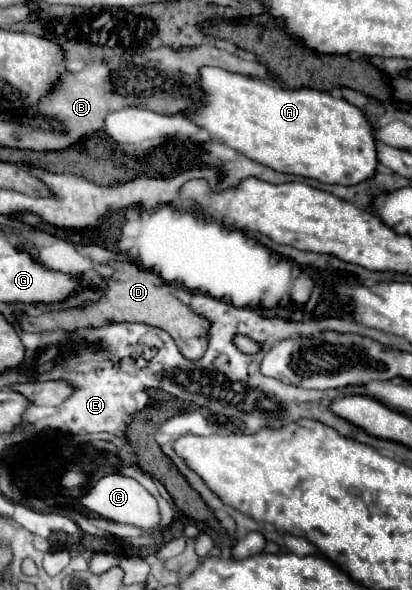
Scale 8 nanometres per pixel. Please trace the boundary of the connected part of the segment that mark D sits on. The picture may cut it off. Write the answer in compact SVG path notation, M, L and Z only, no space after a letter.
M110 261L112 267L112 277L108 279L104 295L96 303L86 303L82 307L72 307L72 309L60 309L60 311L46 311L38 317L26 315L26 313L16 313L16 321L24 331L30 333L42 333L42 331L74 331L80 327L100 327L106 321L134 321L134 323L146 323L158 329L164 329L170 333L170 337L176 341L180 353L190 359L198 361L206 347L208 347L208 321L202 319L200 315L192 313L188 305L172 297L170 285L164 283L156 273L138 269L138 265L130 261Z

